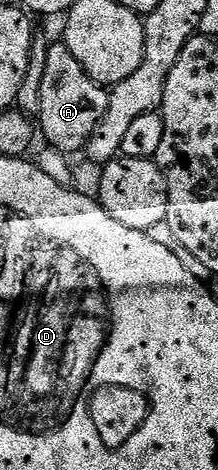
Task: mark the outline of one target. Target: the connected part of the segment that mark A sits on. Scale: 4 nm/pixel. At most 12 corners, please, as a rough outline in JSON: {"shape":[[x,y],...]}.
{"shape":[[63,42],[42,74],[38,128],[65,154],[87,149],[108,92]]}

